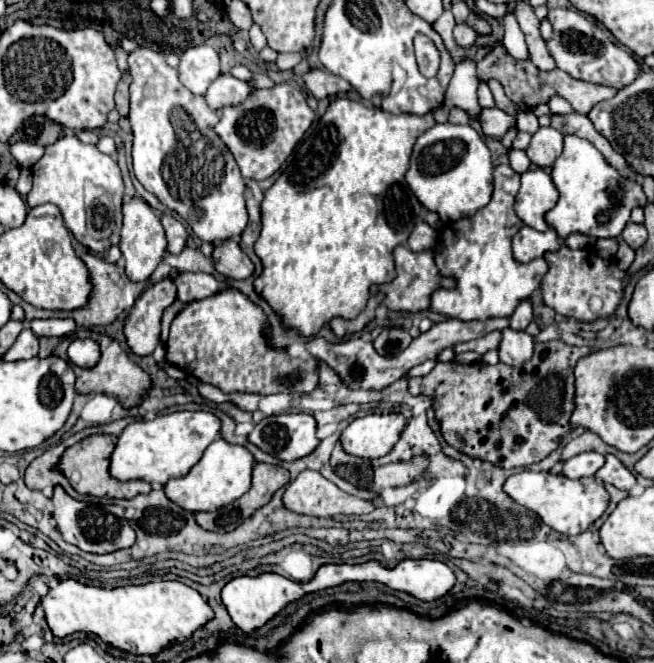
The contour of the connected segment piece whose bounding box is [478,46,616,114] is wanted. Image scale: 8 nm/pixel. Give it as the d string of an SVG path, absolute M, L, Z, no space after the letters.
M504 46L494 48L488 56L484 56L482 62L478 62L478 78L480 80L490 80L496 78L502 82L506 96L520 108L536 108L538 104L548 104L548 100L552 96L560 96L564 100L568 100L574 108L574 112L578 114L588 114L590 108L602 100L608 100L616 94L616 88L608 88L608 86L600 86L600 84L584 84L582 80L572 80L572 76L568 76L566 72L560 72L558 68L550 70L550 72L542 72L538 70L530 60L522 62L522 60L514 60Z

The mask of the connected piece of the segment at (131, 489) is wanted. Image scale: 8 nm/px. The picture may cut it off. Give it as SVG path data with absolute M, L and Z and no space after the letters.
M94 434L94 436L88 436L84 440L80 440L78 444L70 446L60 462L56 464L56 470L62 472L70 486L78 492L78 494L88 494L88 496L104 496L104 498L122 498L122 500L130 500L138 494L148 494L150 492L150 484L144 484L142 480L132 480L132 482L118 482L118 480L112 480L108 476L108 456L112 454L112 448L114 448L114 442L112 442L112 436L106 436L106 434Z

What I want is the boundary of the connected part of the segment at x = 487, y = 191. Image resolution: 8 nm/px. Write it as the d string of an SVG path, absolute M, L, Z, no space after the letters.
M436 124L426 130L414 144L406 182L420 204L436 212L442 222L456 222L474 216L492 198L492 156L482 136L472 126Z

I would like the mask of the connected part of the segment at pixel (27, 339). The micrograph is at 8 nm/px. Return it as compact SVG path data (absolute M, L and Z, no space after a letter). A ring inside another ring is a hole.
M24 328L2 360L28 360L34 356L38 356L38 336L30 328Z

